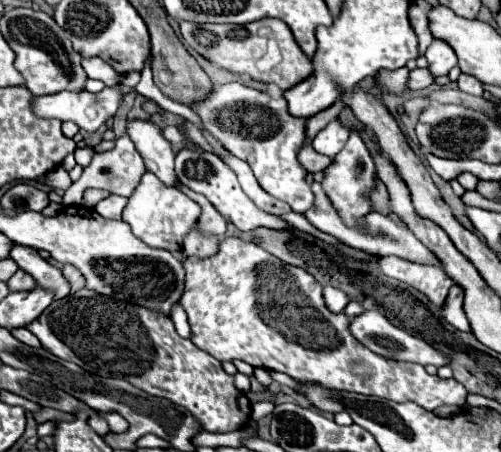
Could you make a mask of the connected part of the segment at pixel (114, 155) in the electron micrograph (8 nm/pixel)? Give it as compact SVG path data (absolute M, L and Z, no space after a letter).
M121 136L121 138L115 140L113 150L95 152L95 154L93 154L91 164L83 170L81 178L79 178L77 182L73 182L69 190L65 190L63 202L65 202L65 206L79 206L81 200L83 200L83 192L85 192L87 188L103 188L103 190L109 190L111 194L129 198L129 196L133 194L133 190L137 188L137 182L141 182L141 174L145 174L145 170L147 170L147 168L145 168L145 164L143 164L141 154L139 154L137 148L133 146L133 140L131 140L129 136Z

